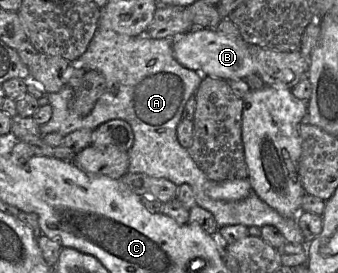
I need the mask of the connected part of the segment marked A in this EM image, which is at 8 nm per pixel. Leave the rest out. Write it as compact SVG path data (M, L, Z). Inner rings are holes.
M99 27L87 50L79 58L71 61L70 65L85 71L100 72L106 81L105 91L86 116L79 116L69 109L69 103L74 96L72 87L65 85L59 92L45 94L52 107L52 116L47 123L40 126L41 136L54 132L66 136L79 129L94 130L109 120L124 120L131 126L134 135L133 145L128 151L127 172L163 177L177 186L189 184L196 204L214 216L219 228L229 225L261 228L270 225L276 227L288 243L305 243L297 220L281 216L254 191L239 201L214 200L206 194L206 184L210 180L192 160L188 150L180 145L176 134L184 107L198 89L203 75L182 66L175 59L173 39L155 39L146 35L128 36Z

